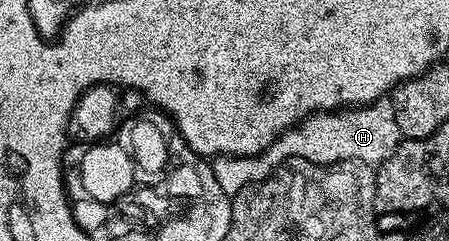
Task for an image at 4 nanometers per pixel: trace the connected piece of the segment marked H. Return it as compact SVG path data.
M388 97L379 98L376 102L360 108L342 108L332 112L318 112L304 118L295 126L290 126L284 134L274 138L270 146L262 154L252 154L246 158L234 158L232 156L218 156L212 159L211 165L215 172L215 180L219 180L219 188L227 195L234 195L248 186L254 186L257 182L267 180L273 171L278 170L281 165L291 158L302 158L311 160L320 166L330 166L343 160L359 160L363 164L374 168L381 165L395 152L395 148L403 141L399 132L399 124L395 120L395 108Z

